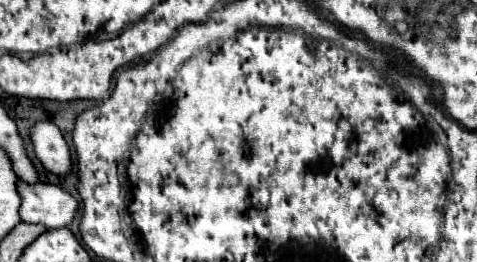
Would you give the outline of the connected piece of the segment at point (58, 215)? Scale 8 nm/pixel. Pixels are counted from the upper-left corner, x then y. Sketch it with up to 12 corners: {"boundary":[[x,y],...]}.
{"boundary":[[18,181],[20,219],[68,227],[78,201],[52,183]]}

